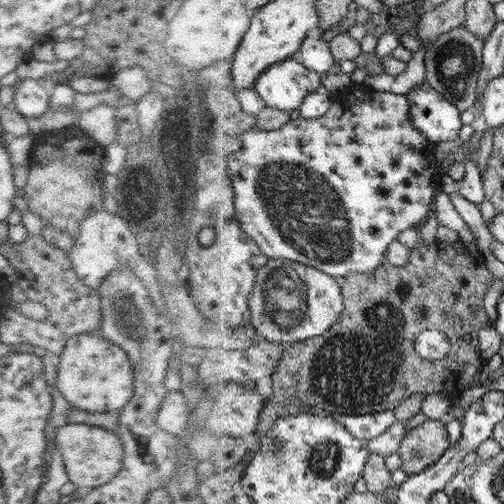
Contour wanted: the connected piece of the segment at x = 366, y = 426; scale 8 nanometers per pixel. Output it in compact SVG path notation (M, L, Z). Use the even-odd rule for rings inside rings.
M392 410L383 411L366 416L345 416L344 414L333 414L332 417L341 424L346 425L351 431L362 440L382 436L388 429L398 423L396 412Z

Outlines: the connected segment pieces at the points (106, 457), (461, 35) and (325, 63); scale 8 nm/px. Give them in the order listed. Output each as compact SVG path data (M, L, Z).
M71 423L60 426L56 431L56 444L60 446L68 478L76 487L102 486L111 481L122 467L124 449L120 435L100 426Z
M465 24L443 34L428 48L426 54L427 82L448 100L459 105L461 111L475 106L479 77L483 71L483 48L485 40L466 28Z
M319 33L313 34L304 41L304 46L294 58L306 64L312 71L328 73L334 62L337 62L332 47L331 43L319 37Z

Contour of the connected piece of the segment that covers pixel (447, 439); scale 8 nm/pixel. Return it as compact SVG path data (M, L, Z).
M429 419L414 427L399 450L402 456L402 469L410 475L427 471L447 454L453 446L448 421Z

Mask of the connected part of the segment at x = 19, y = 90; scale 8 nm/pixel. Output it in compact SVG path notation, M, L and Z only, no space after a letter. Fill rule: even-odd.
M18 79L16 87L14 107L23 117L38 118L49 109L51 96L37 79Z

